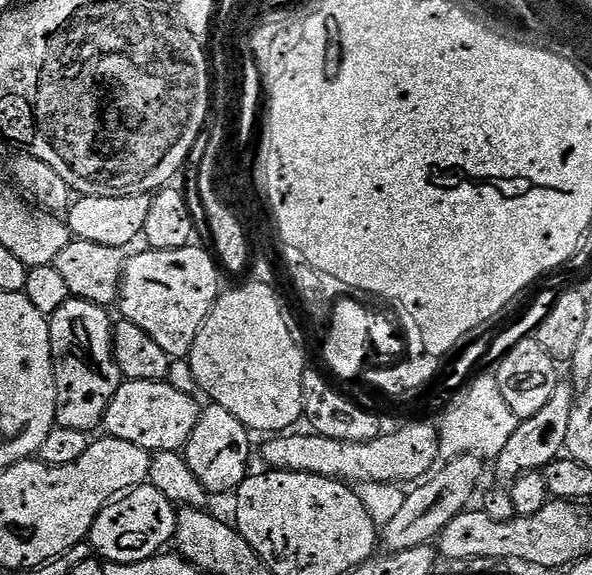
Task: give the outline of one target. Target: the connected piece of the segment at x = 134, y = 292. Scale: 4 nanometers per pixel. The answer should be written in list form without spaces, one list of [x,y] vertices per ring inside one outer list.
[[[191,246],[180,250],[145,250],[125,261],[120,289],[121,319],[132,322],[172,358],[189,357],[196,334],[220,295],[219,265],[209,251]]]

